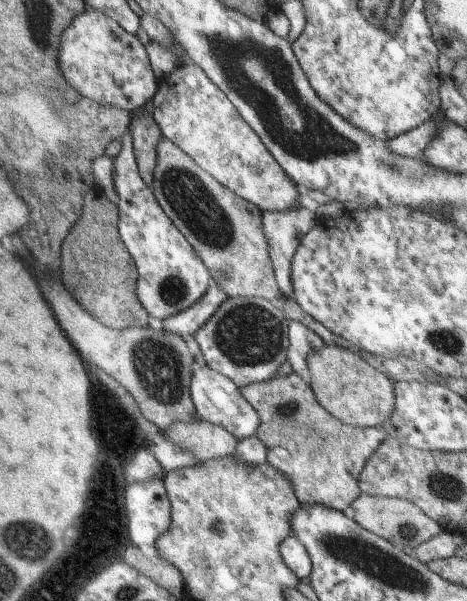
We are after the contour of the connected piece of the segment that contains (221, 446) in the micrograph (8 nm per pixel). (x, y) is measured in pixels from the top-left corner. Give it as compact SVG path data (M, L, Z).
M204 418L198 421L178 421L163 432L165 438L179 444L185 451L195 455L200 461L218 461L237 452L240 439L226 427L208 422Z

